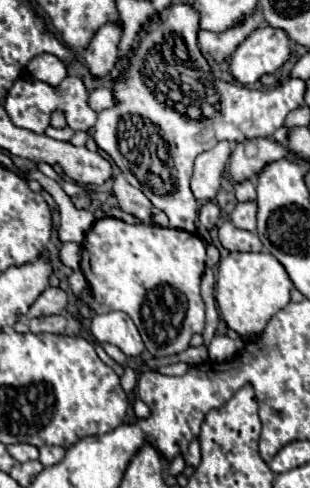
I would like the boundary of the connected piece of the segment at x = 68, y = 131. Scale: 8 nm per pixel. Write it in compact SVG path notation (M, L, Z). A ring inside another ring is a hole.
M48 126L48 128L46 128L46 134L48 134L50 138L54 138L54 140L64 140L64 142L68 142L68 140L74 136L74 130L72 130L70 126L64 126L64 128L52 128L52 126Z

